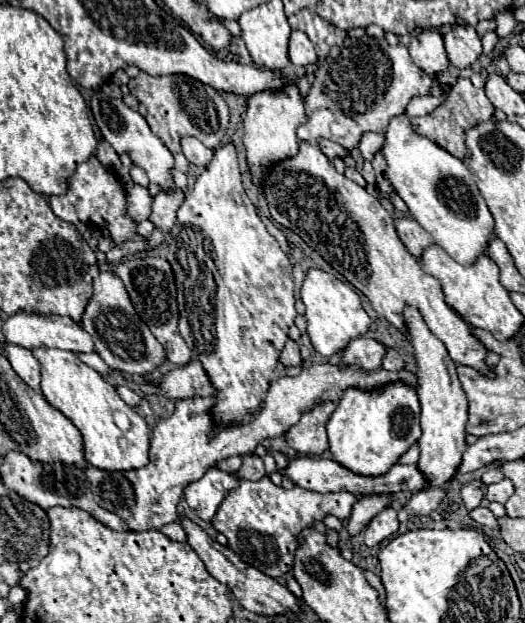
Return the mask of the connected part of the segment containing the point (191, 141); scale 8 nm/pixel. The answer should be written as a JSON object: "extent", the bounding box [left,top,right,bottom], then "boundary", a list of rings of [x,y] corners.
{"extent":[181,137,213,167],"boundary":[[[183,137],[181,139],[181,147],[185,157],[189,159],[189,163],[197,165],[197,167],[207,167],[209,161],[213,159],[213,151],[207,149],[201,141],[197,141],[195,137]]]}

